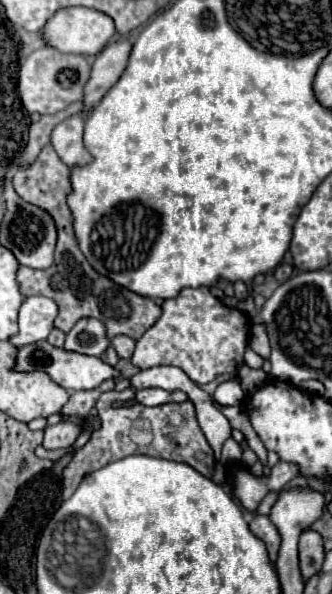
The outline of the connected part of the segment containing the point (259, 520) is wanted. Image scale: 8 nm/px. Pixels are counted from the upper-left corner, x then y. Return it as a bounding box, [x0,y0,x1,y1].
[249,515,281,561]

